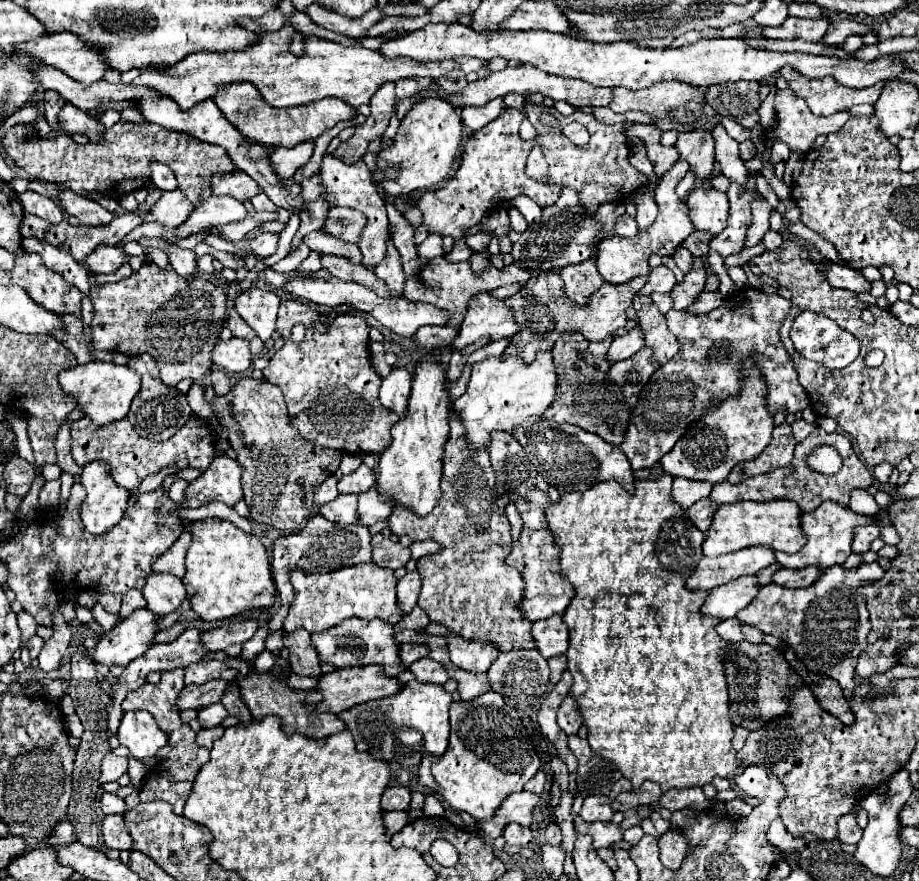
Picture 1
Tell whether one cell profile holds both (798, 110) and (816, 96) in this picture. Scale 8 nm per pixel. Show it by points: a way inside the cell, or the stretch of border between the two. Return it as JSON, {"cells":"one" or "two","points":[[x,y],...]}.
{"cells":"two","points":[[789,89],[792,90],[792,93],[799,95],[799,98],[803,98],[806,101],[807,106],[809,106],[815,116],[827,117],[839,112]]}

